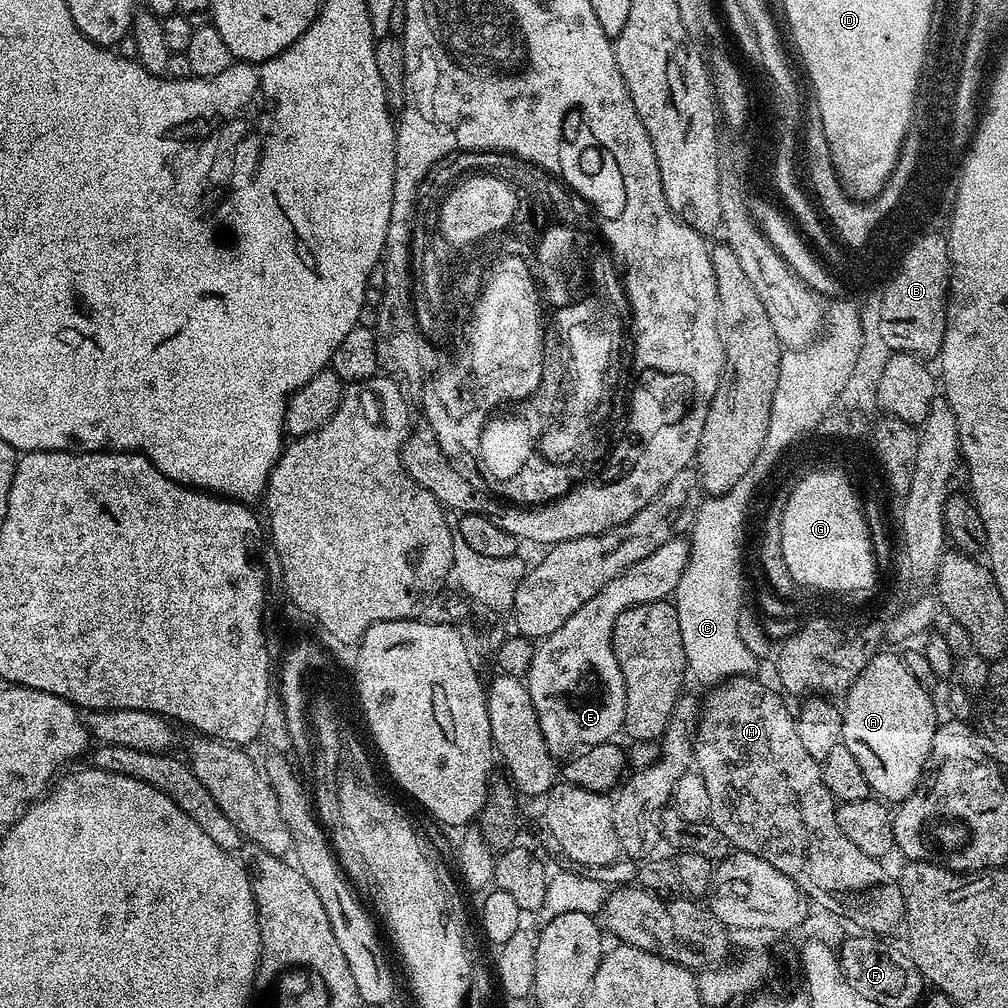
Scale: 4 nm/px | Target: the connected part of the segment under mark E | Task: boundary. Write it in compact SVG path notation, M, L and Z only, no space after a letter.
M677 538L658 546L654 554L646 554L646 558L634 562L618 578L606 582L586 606L578 606L554 634L535 645L526 683L546 746L553 756L568 758L595 744L607 744L616 731L623 729L626 682L612 645L614 622L618 622L618 614L635 604L668 600L675 593L689 558L687 539Z

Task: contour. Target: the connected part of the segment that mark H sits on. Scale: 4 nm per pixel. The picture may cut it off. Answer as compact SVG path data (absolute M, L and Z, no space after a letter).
M738 676L734 680L715 685L709 691L712 693L706 698L703 697L702 700L700 720L696 724L694 737L694 768L700 773L702 782L706 782L706 791L710 793L710 822L718 830L722 830L722 834L726 834L726 838L730 838L733 849L758 854L758 858L770 862L770 866L774 866L774 870L782 870L782 874L786 874L786 878L793 880L808 895L809 901L815 907L817 904L818 907L825 908L828 912L841 912L846 919L853 920L860 927L858 929L869 928L867 931L872 934L894 931L896 927L901 927L904 918L904 899L900 893L899 883L894 879L893 873L891 876L880 865L883 863L877 857L862 854L862 850L858 850L858 846L854 846L854 842L850 842L850 838L846 838L846 834L842 834L842 826L838 826L836 817L837 801L833 800L830 790L826 790L826 782L822 782L821 761L810 758L810 753L802 746L802 738L798 738L793 709L788 709L786 702L788 700L776 688L777 693L756 679L752 676Z

